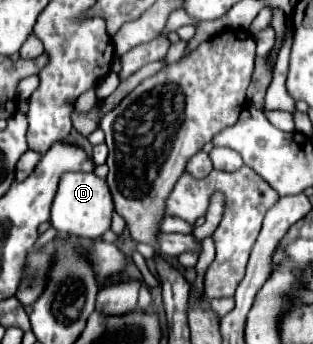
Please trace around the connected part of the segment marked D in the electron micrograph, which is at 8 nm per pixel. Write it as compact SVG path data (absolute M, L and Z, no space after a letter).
M83 171L65 173L61 177L61 183L51 207L51 223L63 235L99 239L105 231L111 229L113 211L115 211L113 197L105 179L99 179L95 173L83 173Z

